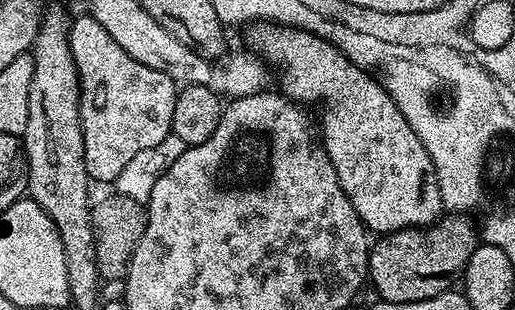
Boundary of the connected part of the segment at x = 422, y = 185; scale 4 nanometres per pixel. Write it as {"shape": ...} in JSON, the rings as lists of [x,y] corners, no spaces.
{"shape":[[[255,21],[245,28],[246,43],[251,52],[257,55],[259,59],[265,61],[271,68],[282,67],[282,87],[287,99],[294,100],[299,105],[311,105],[310,103],[322,103],[322,123],[320,119],[320,138],[324,149],[328,153],[328,157],[332,161],[332,165],[336,169],[336,177],[340,181],[340,185],[344,189],[344,193],[348,197],[348,201],[352,205],[352,209],[358,215],[358,220],[366,224],[367,232],[375,233],[379,236],[388,235],[391,231],[402,231],[406,227],[429,227],[432,223],[437,223],[443,214],[444,208],[442,198],[440,197],[440,185],[436,177],[436,169],[432,165],[432,157],[428,157],[428,153],[424,149],[424,145],[420,141],[420,137],[416,137],[416,133],[412,133],[412,125],[408,125],[408,121],[404,117],[404,113],[400,113],[398,104],[392,101],[392,97],[387,93],[385,86],[377,78],[370,79],[371,72],[369,70],[357,67],[349,54],[337,51],[332,44],[326,39],[321,39],[321,34],[312,31],[303,31],[297,27],[284,27],[281,23],[271,23],[269,21]]]}

